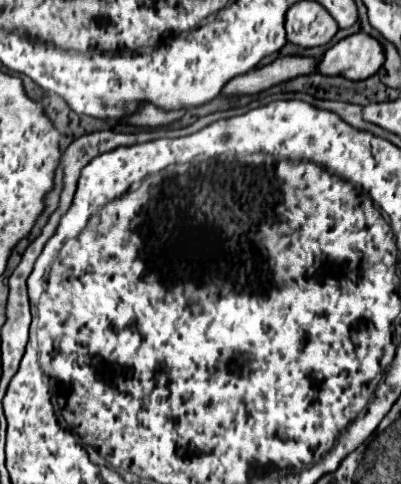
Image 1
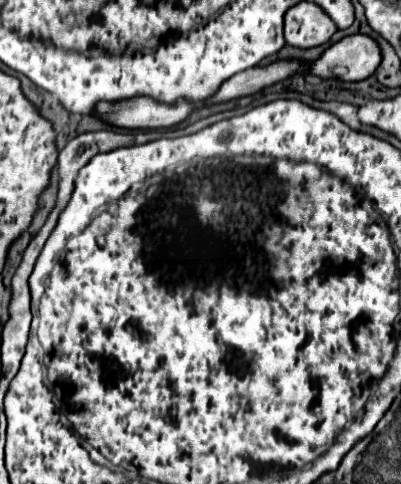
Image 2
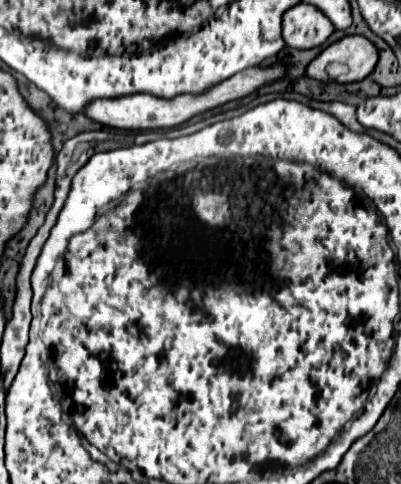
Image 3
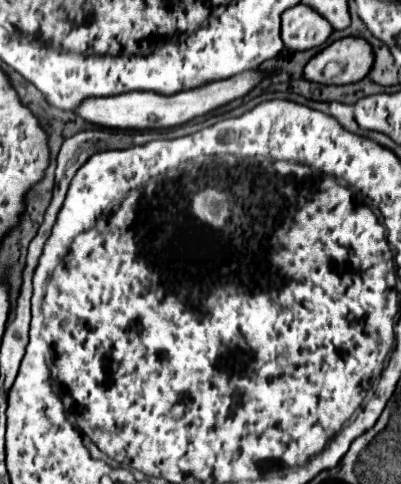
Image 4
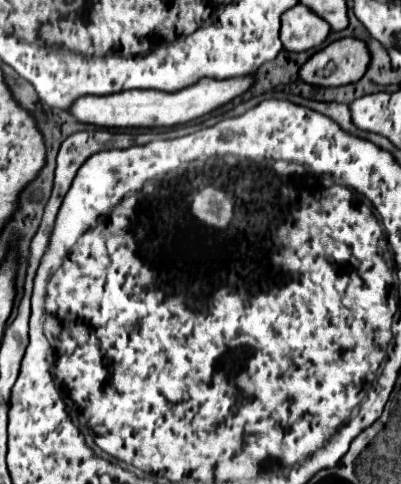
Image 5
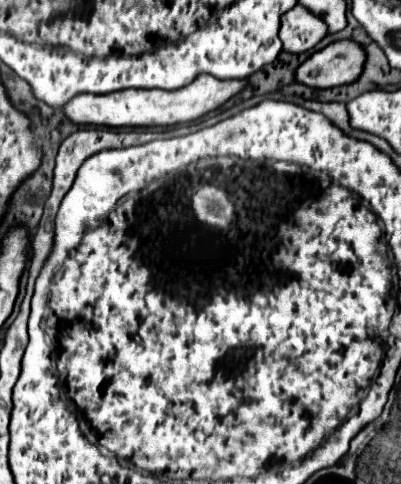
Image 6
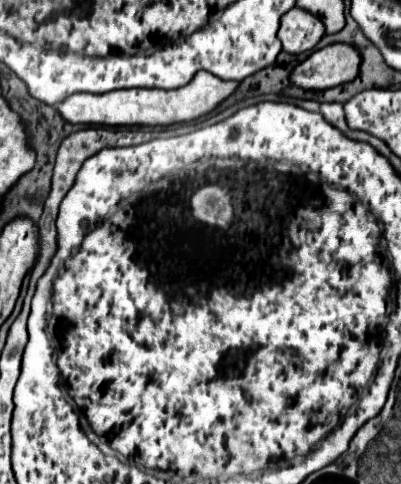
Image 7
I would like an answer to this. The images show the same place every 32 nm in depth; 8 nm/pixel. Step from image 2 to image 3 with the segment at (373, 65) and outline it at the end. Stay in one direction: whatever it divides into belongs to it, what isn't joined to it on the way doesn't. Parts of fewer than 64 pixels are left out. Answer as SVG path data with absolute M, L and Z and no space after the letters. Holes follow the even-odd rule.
M346 36L332 46L328 46L324 52L320 52L306 68L306 76L330 82L326 74L326 66L338 62L346 66L346 74L334 78L334 82L346 84L346 82L360 82L364 80L376 66L376 48L370 40L364 36Z

